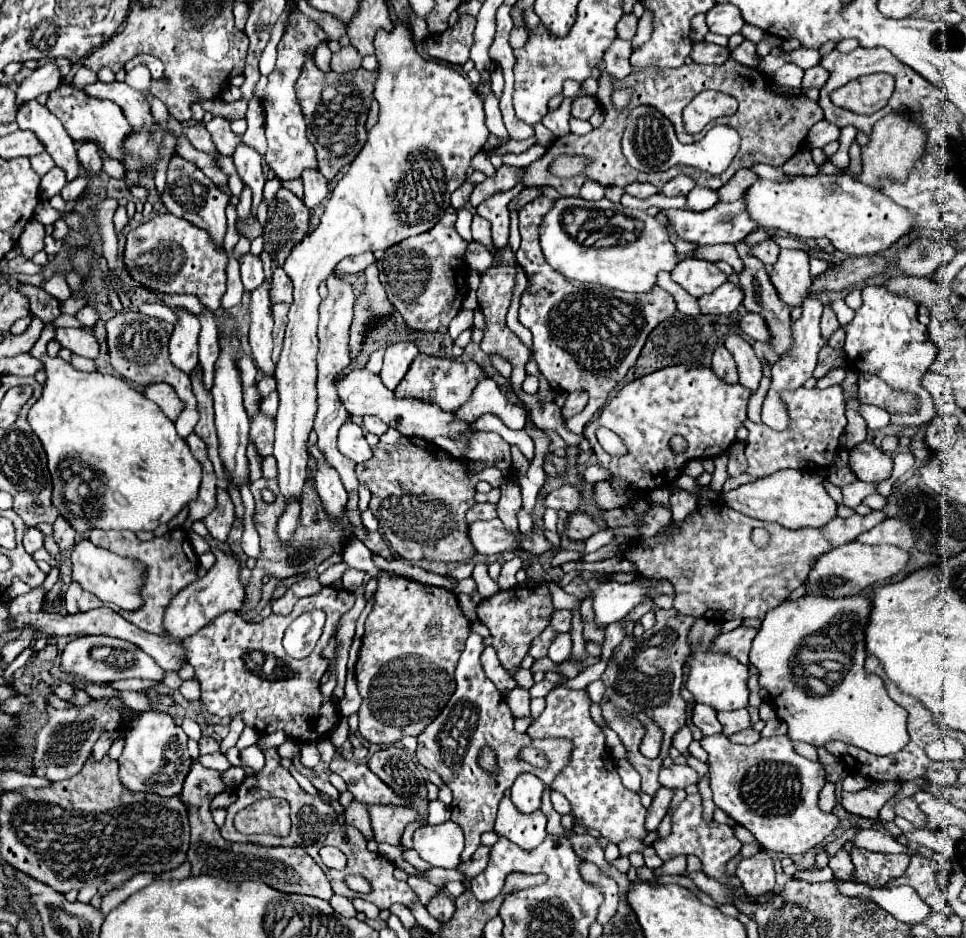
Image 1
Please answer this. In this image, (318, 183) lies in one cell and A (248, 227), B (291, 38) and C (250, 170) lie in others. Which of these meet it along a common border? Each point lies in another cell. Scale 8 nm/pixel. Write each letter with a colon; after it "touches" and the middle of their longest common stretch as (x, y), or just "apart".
A: apart
B: touches (307, 169)
C: apart

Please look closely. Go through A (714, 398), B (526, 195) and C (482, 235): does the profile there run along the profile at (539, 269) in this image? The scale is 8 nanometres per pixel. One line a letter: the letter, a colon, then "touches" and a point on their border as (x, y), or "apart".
A: touches (587, 424)
B: touches (529, 202)
C: apart

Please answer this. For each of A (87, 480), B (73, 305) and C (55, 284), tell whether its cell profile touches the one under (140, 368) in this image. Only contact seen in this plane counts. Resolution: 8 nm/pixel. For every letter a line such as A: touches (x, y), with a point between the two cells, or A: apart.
A: touches (177, 433)
B: apart
C: apart

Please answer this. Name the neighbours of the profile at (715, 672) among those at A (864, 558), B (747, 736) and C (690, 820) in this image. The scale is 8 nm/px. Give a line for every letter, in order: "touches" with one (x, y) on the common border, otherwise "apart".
A: apart
B: apart
C: apart

